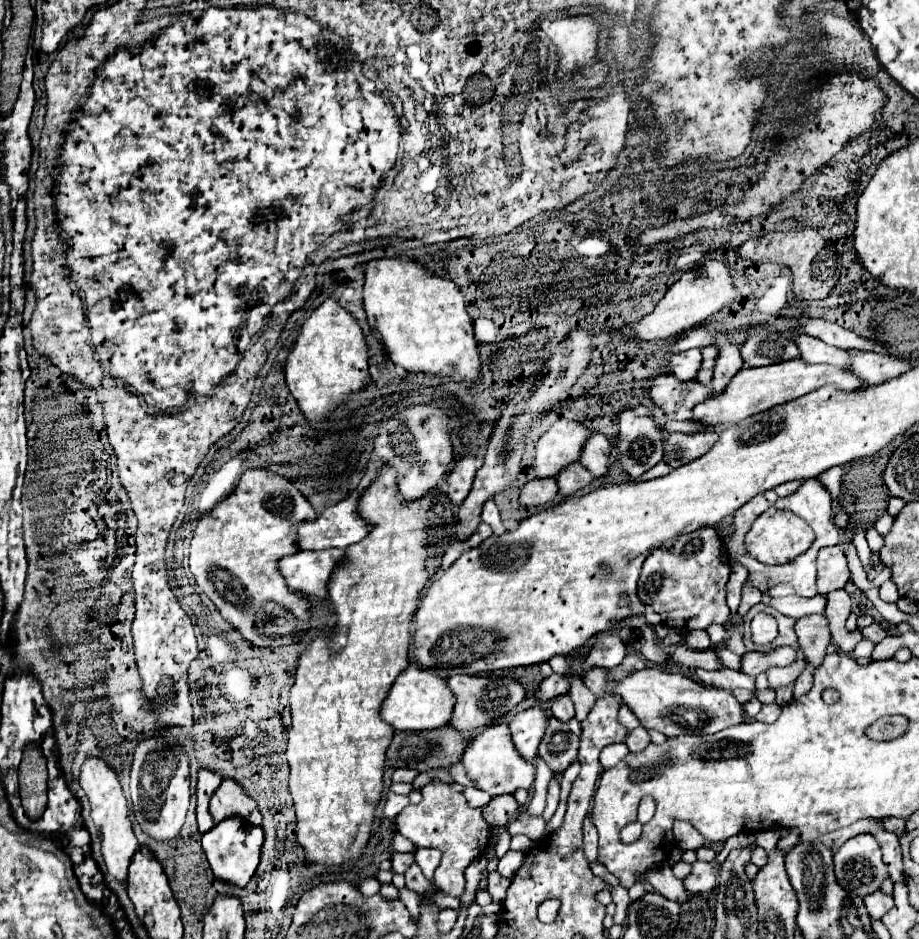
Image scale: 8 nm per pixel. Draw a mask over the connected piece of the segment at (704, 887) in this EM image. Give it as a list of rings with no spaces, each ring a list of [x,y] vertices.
[[[696,860],[692,872],[684,878],[684,888],[688,892],[710,892],[716,886],[716,870],[710,862]]]

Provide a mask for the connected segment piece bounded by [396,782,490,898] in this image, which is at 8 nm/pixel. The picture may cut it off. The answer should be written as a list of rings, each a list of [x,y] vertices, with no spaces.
[[[431,782],[421,789],[422,802],[420,804],[410,804],[406,806],[398,816],[396,816],[396,826],[398,826],[398,832],[408,838],[410,842],[414,842],[418,848],[438,848],[442,852],[442,860],[440,860],[440,866],[436,868],[434,872],[434,886],[448,894],[448,896],[462,896],[464,892],[464,870],[466,866],[482,856],[488,848],[488,842],[490,842],[490,830],[488,830],[488,822],[484,820],[482,816],[482,808],[470,808],[463,794],[454,792],[448,789],[448,785],[443,782]]]

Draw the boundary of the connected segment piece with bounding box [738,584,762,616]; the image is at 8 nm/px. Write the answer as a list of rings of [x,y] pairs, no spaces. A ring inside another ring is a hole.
[[[744,584],[742,586],[742,602],[738,608],[738,616],[744,616],[754,604],[758,604],[762,598],[762,594],[758,592],[758,588],[754,588],[752,584]]]

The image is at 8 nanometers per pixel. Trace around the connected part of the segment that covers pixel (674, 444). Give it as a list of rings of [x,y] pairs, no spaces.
[[[716,432],[668,434],[664,440],[664,462],[672,468],[688,464],[706,454],[712,448],[712,444],[716,444],[716,440]]]

